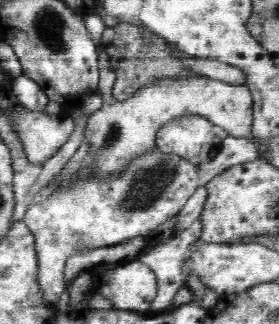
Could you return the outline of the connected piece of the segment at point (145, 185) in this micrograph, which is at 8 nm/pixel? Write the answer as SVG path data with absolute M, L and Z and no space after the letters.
M231 135L221 142L218 156L200 164L189 162L179 154L165 154L153 146L109 178L83 178L73 182L67 190L41 199L41 204L34 204L22 220L34 236L37 284L46 306L57 308L61 294L68 288L63 270L69 256L84 254L88 249L116 244L135 236L146 238L151 230L178 214L199 186L206 186L230 166L261 160L262 153L251 137Z

